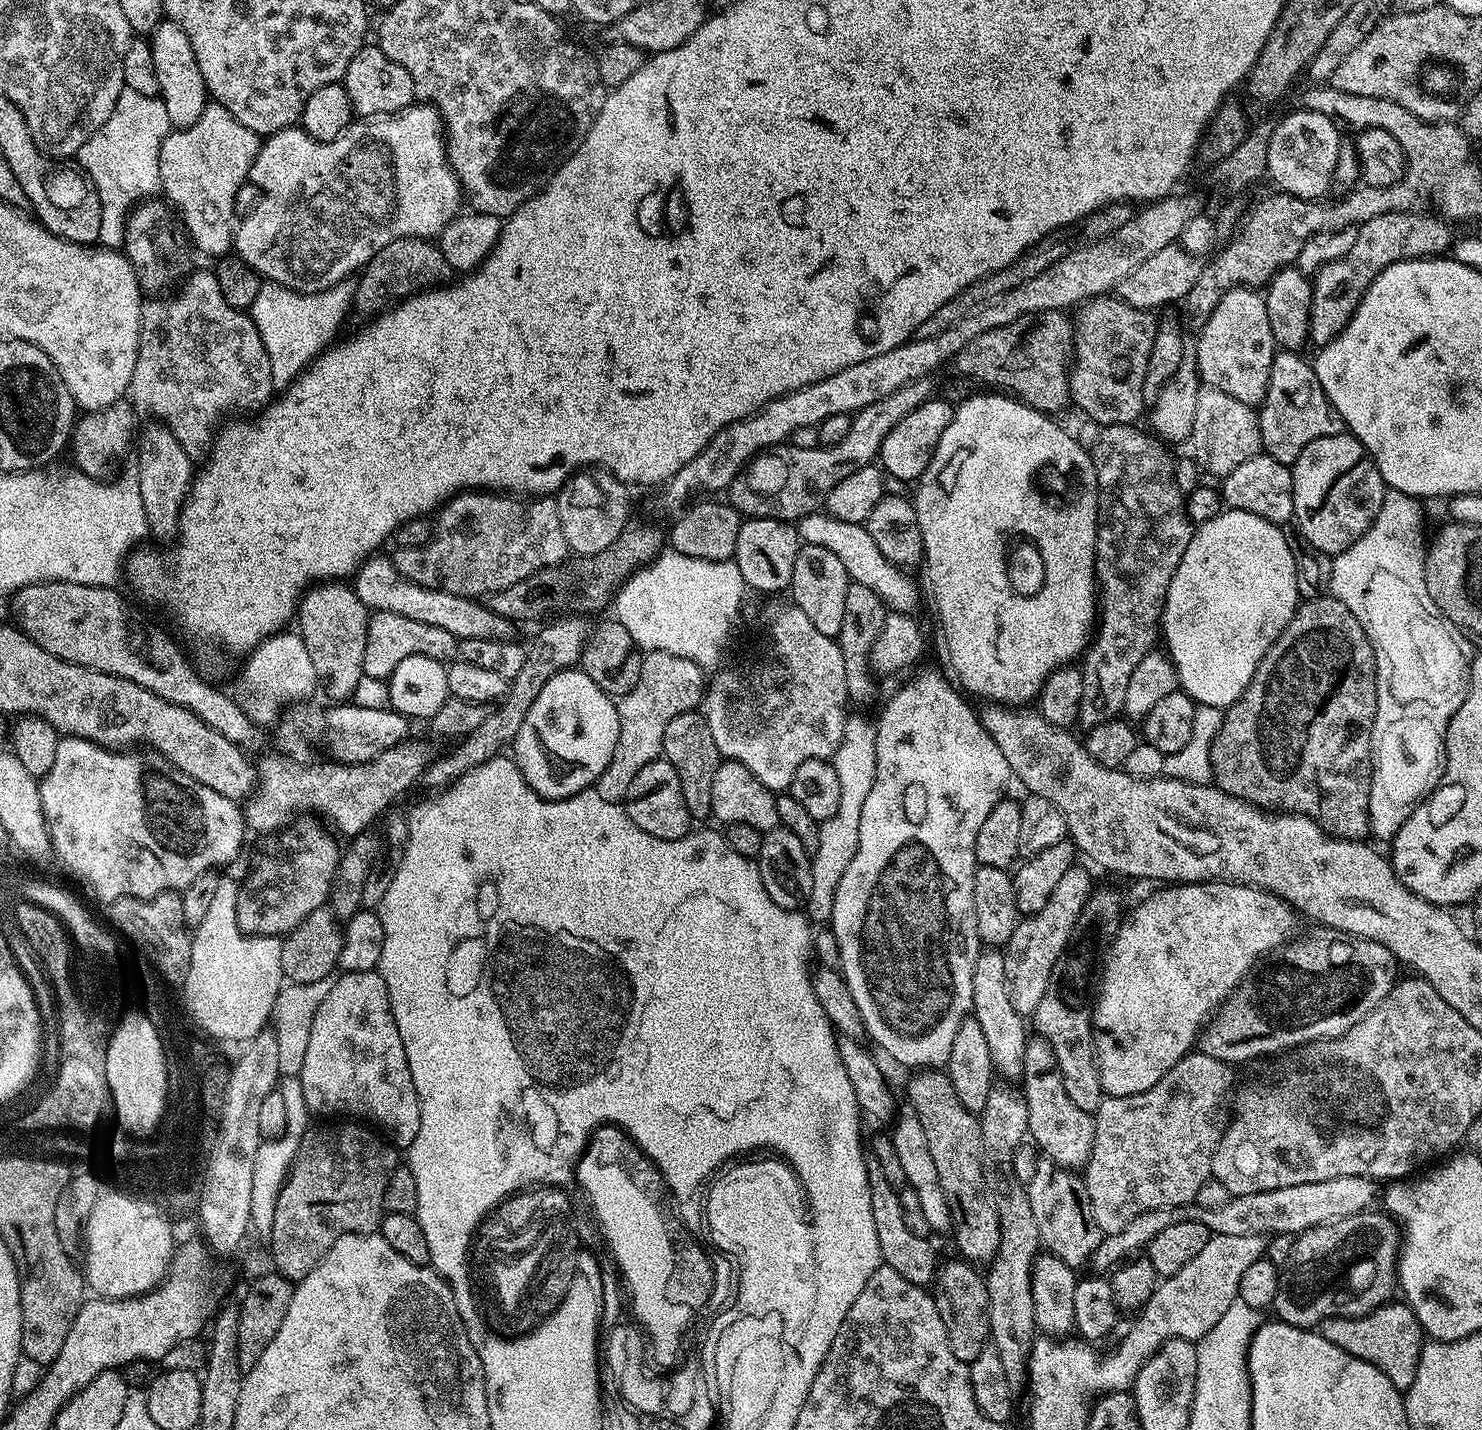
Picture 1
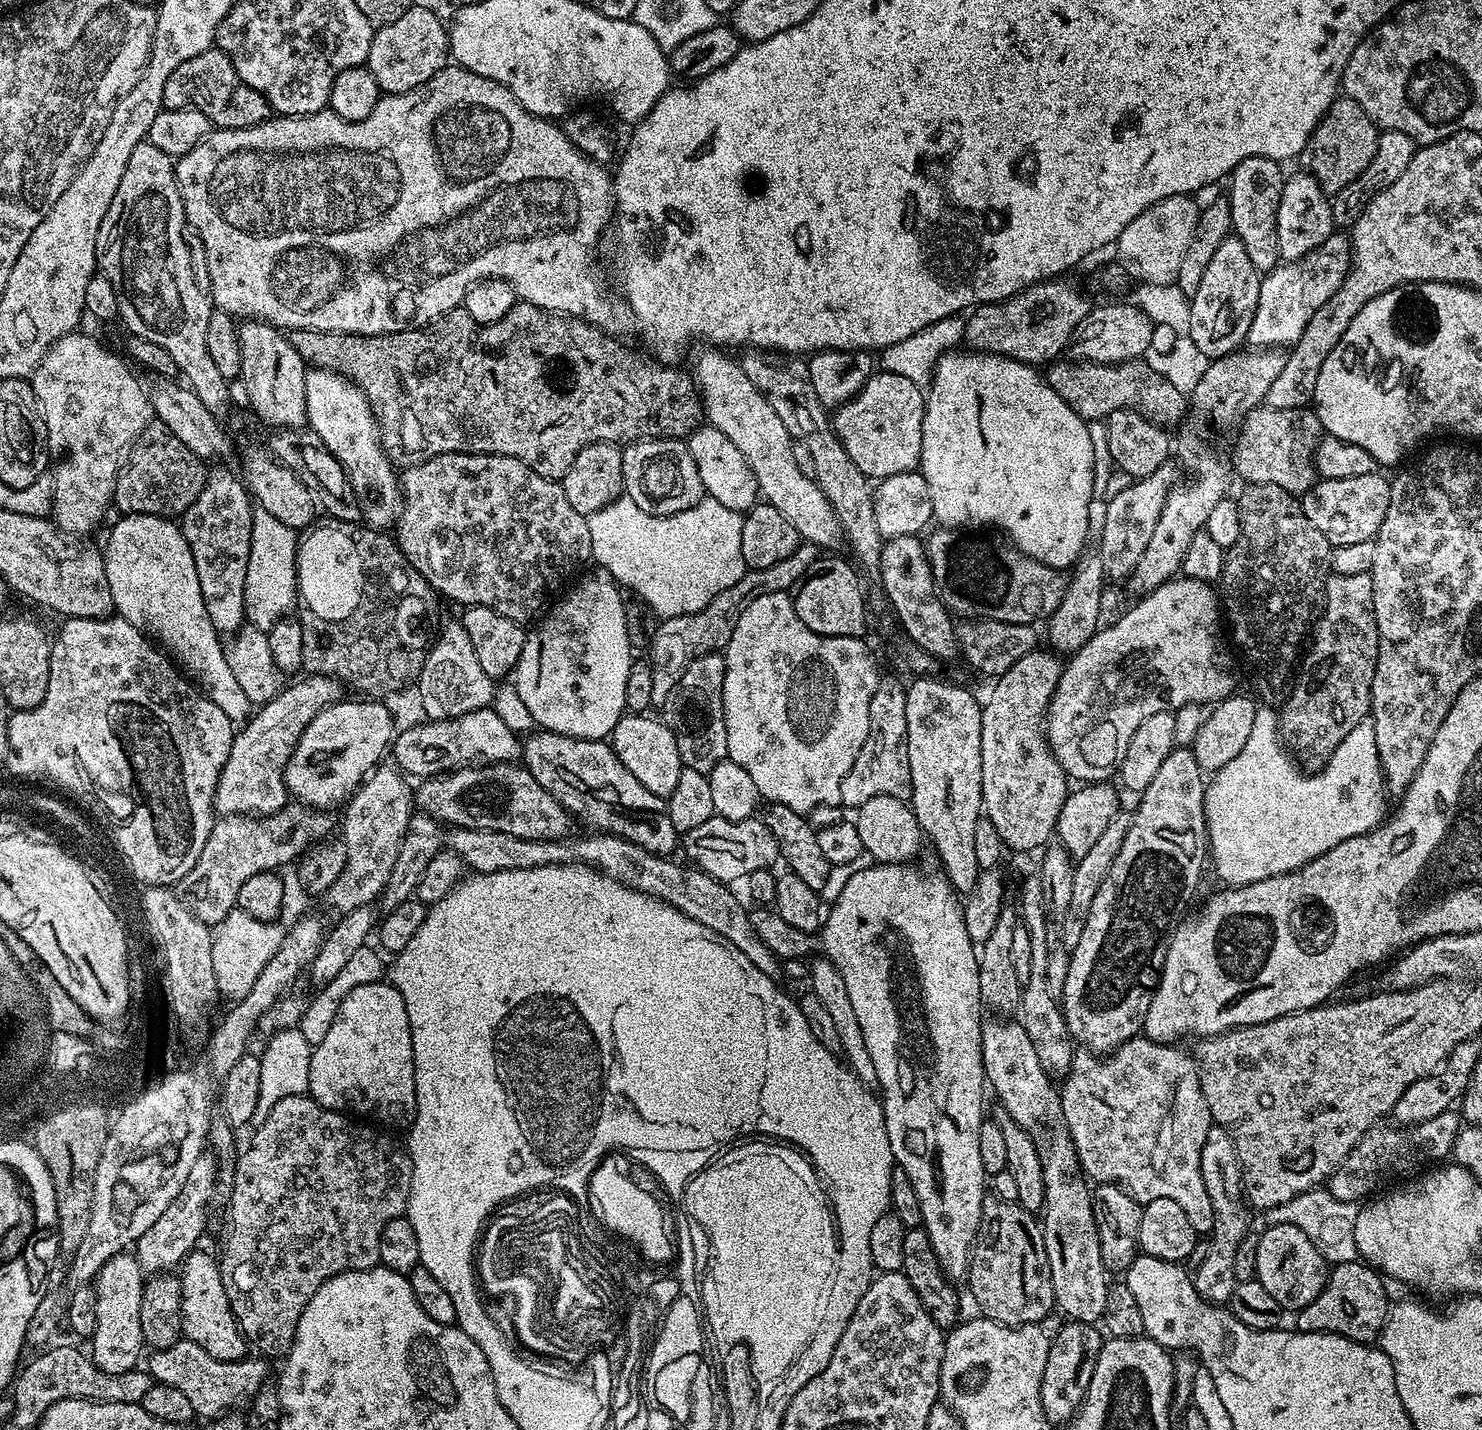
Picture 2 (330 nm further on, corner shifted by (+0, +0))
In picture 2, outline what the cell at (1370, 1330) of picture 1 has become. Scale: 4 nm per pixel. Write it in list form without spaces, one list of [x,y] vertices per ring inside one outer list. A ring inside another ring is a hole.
[[[1355,1259],[1345,1264],[1336,1264],[1329,1271],[1328,1281],[1318,1298],[1314,1298],[1310,1306],[1295,1313],[1295,1327],[1302,1332],[1333,1332],[1360,1344],[1372,1344],[1384,1329],[1384,1323],[1390,1315],[1388,1292],[1383,1282],[1381,1273],[1367,1262]]]

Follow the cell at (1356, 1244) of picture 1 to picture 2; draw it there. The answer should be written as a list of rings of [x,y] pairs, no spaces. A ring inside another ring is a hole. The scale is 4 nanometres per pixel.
[[[1273,1224],[1260,1232],[1255,1280],[1279,1302],[1280,1307],[1295,1314],[1310,1306],[1328,1281],[1329,1265],[1323,1254],[1308,1240],[1298,1226]]]

